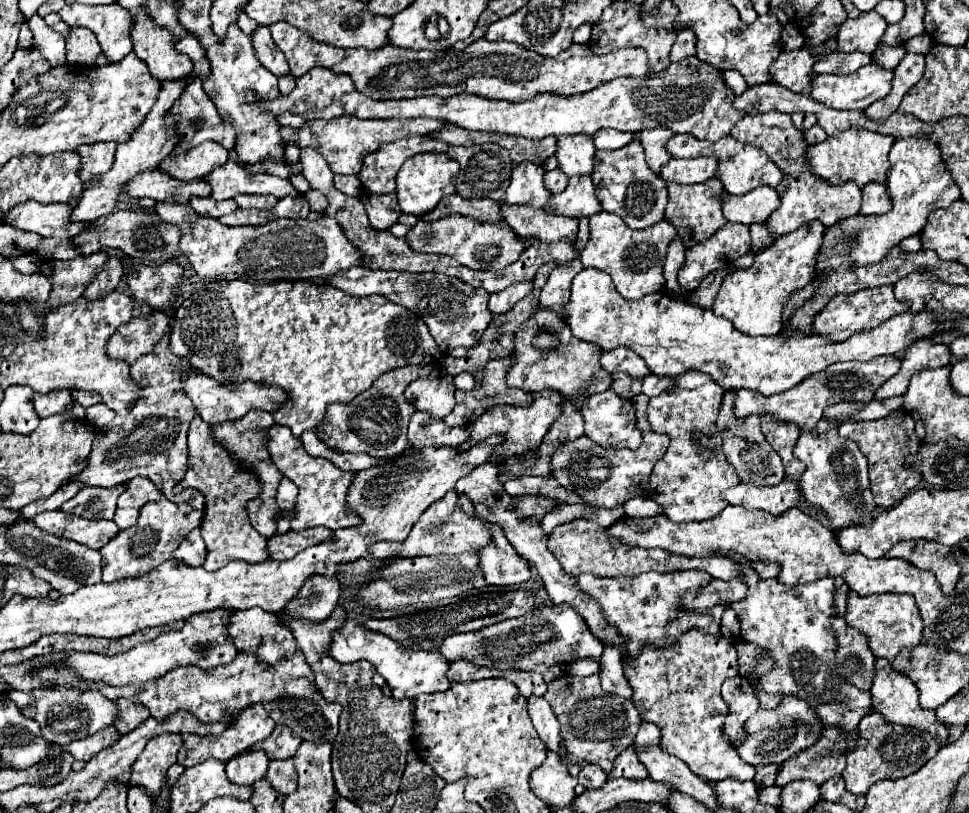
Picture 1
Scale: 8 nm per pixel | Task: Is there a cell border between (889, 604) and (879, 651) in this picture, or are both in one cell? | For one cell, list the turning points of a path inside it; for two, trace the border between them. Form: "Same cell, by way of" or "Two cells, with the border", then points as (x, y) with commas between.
Same cell, by way of (873, 623)

